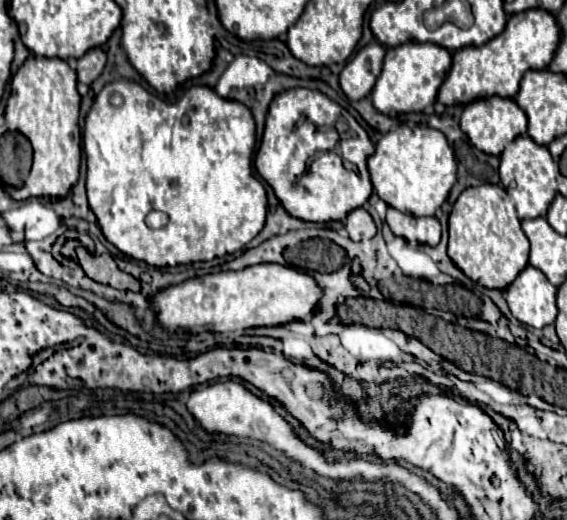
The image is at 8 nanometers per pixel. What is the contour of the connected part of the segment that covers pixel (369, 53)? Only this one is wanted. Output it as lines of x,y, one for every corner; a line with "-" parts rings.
374,41
352,55
340,73
340,87
348,99
358,101
370,95
370,83
374,83
374,75
378,75
378,67
382,67
384,53
384,47

